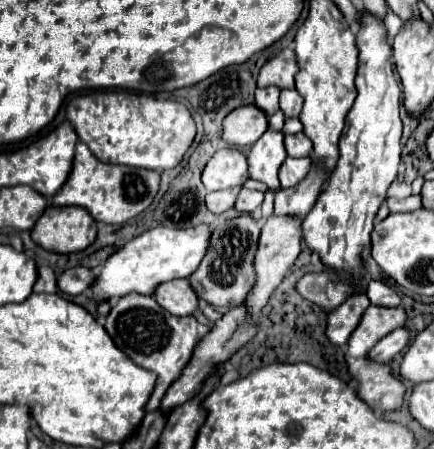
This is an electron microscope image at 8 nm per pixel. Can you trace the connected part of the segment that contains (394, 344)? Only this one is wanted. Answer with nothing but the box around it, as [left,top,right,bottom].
[371,327,409,361]

